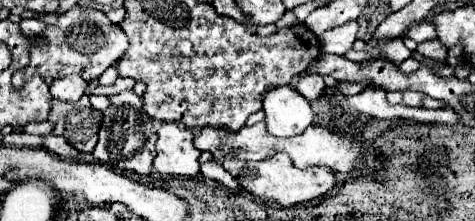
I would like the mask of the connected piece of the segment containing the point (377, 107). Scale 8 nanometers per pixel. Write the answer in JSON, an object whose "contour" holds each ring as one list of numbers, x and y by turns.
{"contour":[[368,86,364,92,356,96,348,96,348,104,358,112,370,114,374,118,404,118,414,122,442,122,442,124,458,124,458,118,446,110,424,110,410,106,392,106,386,100,386,90,380,86]]}

